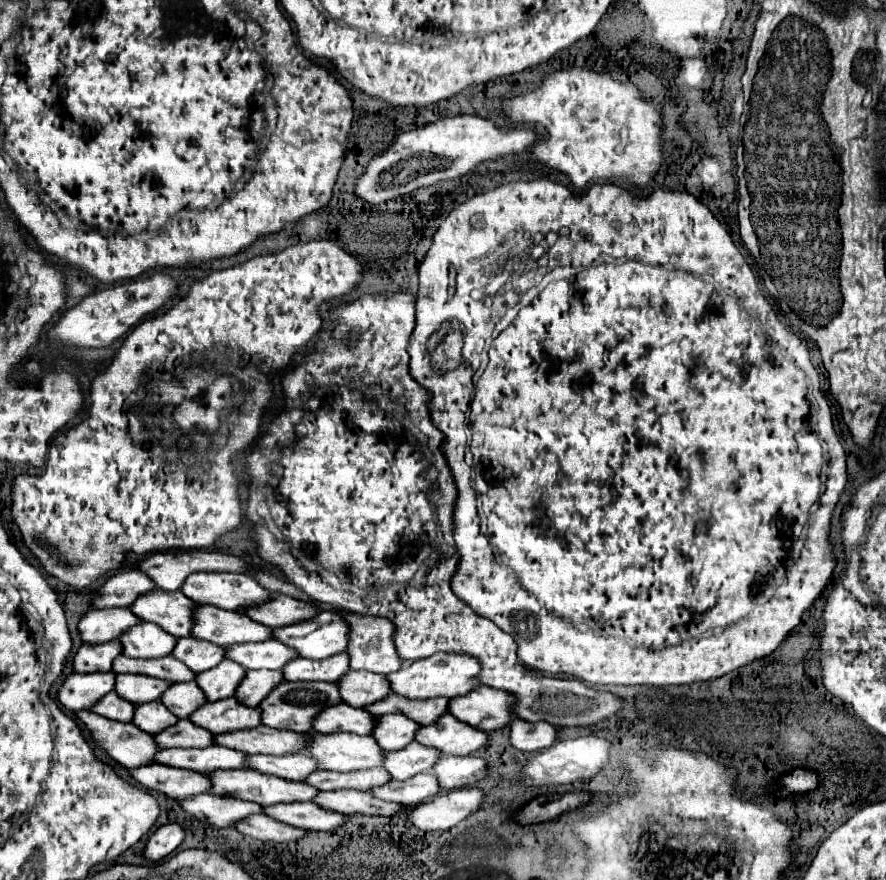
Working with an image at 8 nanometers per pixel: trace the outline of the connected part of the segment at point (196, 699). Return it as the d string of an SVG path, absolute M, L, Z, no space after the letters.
M182 682L182 684L172 684L160 698L160 702L166 708L170 708L170 712L176 714L178 718L190 718L208 700L202 688L198 688L198 684Z

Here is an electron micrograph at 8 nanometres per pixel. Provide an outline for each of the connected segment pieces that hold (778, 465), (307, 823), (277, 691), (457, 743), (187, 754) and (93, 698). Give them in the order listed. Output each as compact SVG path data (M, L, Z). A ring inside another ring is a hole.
M518 180L518 182L508 182L508 184L504 184L504 186L498 186L498 188L494 188L494 190L490 190L490 192L484 192L484 194L476 194L476 196L472 196L472 198L468 198L468 200L466 200L466 202L462 202L462 204L460 204L460 206L458 206L458 208L454 208L454 210L452 210L452 212L450 212L450 214L448 214L448 216L446 216L446 220L444 220L444 222L442 222L442 226L440 226L440 228L438 228L438 230L436 230L436 234L434 234L434 240L432 240L432 246L430 246L430 250L428 250L428 254L426 254L426 258L424 258L424 260L422 260L422 264L420 264L420 270L418 270L418 278L420 278L420 288L418 288L418 296L416 296L416 328L414 328L414 332L412 332L412 336L410 336L410 348L408 348L408 352L410 352L410 374L412 374L412 378L414 378L414 380L416 380L416 382L418 382L418 384L420 384L420 386L422 386L422 388L426 388L426 390L428 390L428 392L430 392L430 400L428 400L428 410L430 410L430 418L432 418L432 424L434 424L434 426L436 426L436 428L438 428L438 430L440 430L440 432L444 432L444 434L446 434L446 438L444 438L444 442L442 442L442 446L440 446L440 450L442 450L442 454L444 454L444 458L446 458L446 462L448 462L448 468L450 468L450 472L452 472L452 476L454 476L454 484L456 484L456 502L454 502L454 512L452 512L452 524L454 524L454 528L452 528L452 534L454 534L454 542L456 542L456 550L458 550L458 554L460 554L460 562L458 562L458 568L456 568L456 574L454 574L454 576L452 576L452 590L454 590L454 592L456 592L456 596L458 596L458 598L460 598L460 600L462 600L462 602L466 602L466 604L468 604L468 606L470 606L470 608L472 608L472 610L476 610L476 612L478 612L478 614L480 614L480 616L484 616L484 618L488 618L488 620L492 620L492 622L494 622L494 624L496 624L496 626L498 626L498 628L500 628L500 630L504 630L504 632L506 632L506 634L510 634L510 636L512 636L512 638L514 638L514 640L516 640L516 644L518 644L518 658L520 658L520 660L522 660L522 662L524 662L524 664L526 664L526 666L530 666L530 668L536 668L536 670L542 670L542 672L550 672L550 676L562 676L562 678L578 678L578 680L584 680L584 682L590 682L590 684L652 684L652 686L670 686L670 684L692 684L692 682L694 682L694 680L712 680L712 678L720 678L720 676L724 676L724 674L728 674L728 672L732 672L732 670L736 670L736 668L742 668L742 666L748 666L748 664L752 664L752 662L754 662L754 660L760 660L760 658L762 658L762 656L768 656L768 654L772 654L772 652L774 652L774 650L776 650L776 648L778 648L778 646L780 646L780 644L782 644L782 640L784 640L784 638L786 638L786 636L788 636L788 634L790 634L790 630L792 630L792 628L796 628L796 626L798 626L798 624L800 624L800 620L802 620L802 614L804 614L804 612L806 612L806 610L808 610L808 608L810 608L810 606L812 606L812 604L814 604L814 600L816 600L816 598L818 598L818 596L820 596L820 592L822 592L822 590L824 590L824 588L826 588L826 584L828 584L828 580L830 580L830 576L832 576L832 572L834 572L834 568L836 568L836 556L834 556L834 544L832 544L832 542L830 542L830 540L828 540L828 536L818 536L818 532L810 532L810 536L814 536L814 538L812 538L812 542L808 542L808 538L810 538L810 536L802 536L802 534L806 534L806 524L808 524L808 518L810 518L810 528L814 528L814 524L816 524L816 522L814 522L814 516L830 516L830 512L834 512L834 510L835 510L835 507L836 507L836 505L837 505L837 504L838 504L838 501L839 501L839 499L840 499L840 496L841 496L841 494L842 494L842 493L843 493L843 492L844 492L844 490L845 490L845 487L846 487L846 484L847 484L847 482L848 482L848 476L847 476L847 471L846 471L846 453L845 453L845 451L844 451L844 448L843 448L843 446L842 446L842 444L841 444L841 442L840 442L840 439L839 439L839 437L838 437L838 440L834 440L834 452L830 452L830 448L826 448L826 450L824 450L824 448L822 448L822 436L820 436L820 434L818 434L818 410L820 410L820 398L824 398L824 400L826 400L826 404L828 404L828 401L827 401L827 399L826 399L826 398L825 398L825 397L824 397L824 395L823 395L823 394L822 394L822 391L821 391L821 390L820 390L820 389L821 389L821 382L820 382L820 377L819 377L819 375L818 375L818 373L817 373L817 371L816 371L816 370L815 370L815 368L814 368L814 366L813 366L813 365L812 365L812 363L811 363L811 360L810 360L810 357L809 357L809 353L810 353L810 352L809 352L809 348L808 348L808 346L807 346L807 343L806 343L806 341L805 341L805 340L804 340L804 339L802 339L802 338L801 338L801 337L799 337L799 336L798 336L798 335L797 335L797 334L796 334L796 333L794 333L794 332L792 332L792 331L791 331L791 330L790 330L790 329L788 329L788 327L786 327L786 326L784 326L784 325L783 325L783 324L782 324L782 323L781 323L781 322L780 322L780 321L779 321L779 319L778 319L778 318L777 318L777 316L776 316L776 313L775 313L775 311L774 311L774 310L773 310L773 306L772 306L772 305L771 305L771 304L770 304L770 303L769 303L769 302L768 302L768 300L767 300L767 299L766 299L766 298L765 298L765 297L764 297L764 295L763 295L763 294L760 294L760 288L758 288L758 284L757 284L757 281L756 281L756 278L755 278L755 276L754 276L754 272L752 272L752 270L751 270L751 269L750 269L750 266L749 266L749 265L748 265L748 264L747 264L747 262L746 262L746 260L744 260L744 256L742 256L742 254L740 254L740 252L738 252L738 248L736 248L736 246L734 246L734 242L732 242L732 238L730 238L730 234L728 234L728 232L726 232L726 228L724 228L724 226L722 226L722 224L720 224L720 222L718 222L718 220L716 220L716 218L714 218L714 214L712 214L712 212L710 212L710 210L708 210L708 208L706 208L706 206L704 206L704 204L702 204L702 202L700 202L700 198L696 198L696 196L692 196L692 194L690 194L690 192L680 192L680 190L668 190L668 188L658 188L658 190L654 190L654 192L652 192L652 194L650 194L650 196L636 196L636 194L632 194L632 192L630 192L630 190L626 190L626 188L622 188L622 186L616 186L616 184L592 184L592 186L590 186L590 188L588 188L588 190L586 190L586 192L582 192L582 194L570 194L570 190L568 190L568 188L566 188L566 186L562 186L562 184L556 184L556 182L552 182L552 180L532 180L532 182L522 182L522 180ZM534 232L558 232L558 234L560 234L560 236L562 236L562 234L564 234L564 236L568 236L568 238L570 238L570 240L576 240L576 242L578 242L578 240L580 240L580 242L582 242L582 240L588 240L588 242L592 242L592 244L586 244L586 246L588 246L588 250L592 250L592 252L598 252L598 254L588 254L588 252L586 252L586 254L584 254L584 258L588 258L588 264L586 264L586 268L584 268L584 270L582 270L582 272L578 272L578 274L576 274L576 276L572 276L572 278L568 278L568 280L556 280L556 282L550 282L550 284L548 284L548 286L546 286L546 288L544 288L544 290L542 290L542 292L540 292L540 294L538 294L538 298L536 298L536 300L534 300L534 302L532 302L532 304L528 304L528 306L526 306L526 308L522 308L522 310L520 310L520 312L518 312L518 316L516 316L516 318L514 318L514 322L512 322L512 324L510 324L510 326L508 326L508 328L506 328L506 330L502 330L502 332L500 332L500 334L498 334L498 336L496 336L496 338L494 338L494 342L492 342L492 346L490 346L490 350L488 350L488 364L486 364L486 368L484 368L484 372L482 372L482 374L480 374L480 376L478 376L478 378L476 378L476 380L474 380L474 390L472 390L472 376L474 376L474 370L476 370L476 362L472 362L472 358L466 358L466 356L472 356L472 354L480 354L480 352L482 352L482 350L484 350L484 342L486 342L486 340L488 340L488 338L490 338L490 334L492 334L492 328L494 328L494 320L490 320L490 316L488 316L488 308L486 308L486 306L484 306L484 304L482 304L482 302L476 302L476 300L474 300L474 298L472 298L472 296L470 296L470 292L472 292L472 290L476 290L476 288L482 288L482 286L484 286L484 282L482 282L482 276L484 276L484 270L486 270L486 264L492 264L492 262L494 262L494 260L498 260L498 258L500 258L500 254L502 254L502 252L504 252L504 250L506 250L506 248L504 248L504 246L514 246L514 244L518 244L518 240L534 240ZM452 318L458 318L458 320L466 320L466 338L464 338L464 360L462 360L462 364L460 364L460 366L462 366L462 368L468 368L468 376L466 376L466 372L460 372L460 368L458 368L458 370L450 370L450 372L438 372L438 370L434 370L434 368L432 368L432 366L430 366L430 358L428 358L428 350L426 350L426 342L428 342L428 338L430 338L430 336L432 336L432 334L434 334L434 332L436 332L436 330L438 330L438 328L440 328L440 324L442 324L442 320L452 320ZM470 392L472 392L472 406L470 406L470 408L472 408L472 410L470 410L470 414L468 414L468 426L466 426L466 412L468 412L468 404L470 404ZM466 428L468 428L468 450L470 450L470 452L472 452L472 460L474 460L474 464L472 464L472 468L470 468L470 466L468 466L468 464L466 464L466 460L464 460L464 456L466 456ZM474 490L476 490L476 498L478 498L478 500L480 500L480 504L482 504L482 512L484 512L484 516L486 516L486 530L484 530L484 536L482 536L482 530L480 530L480 528L478 528L478 512L474 512ZM820 498L822 498L822 508L826 508L826 512L818 512L818 508L816 508L816 506L818 506L818 504L820 504Z
M292 802L292 804L274 804L266 808L266 814L296 826L296 828L306 828L306 830L322 830L322 832L332 832L342 828L350 816L342 816L338 812L330 812L328 808L318 808L314 802Z
M284 682L270 692L270 696L260 704L262 708L262 724L270 728L288 728L294 732L308 732L312 730L314 716L322 712L322 708L330 708L334 704L342 704L342 696L338 692L338 684L330 682Z
M446 714L438 718L434 724L422 726L416 732L416 740L424 746L442 750L444 754L468 756L484 748L490 736L488 732L482 732L480 728L470 728L468 724L462 724L460 720L454 720L454 716Z
M210 746L210 748L166 748L164 752L158 752L156 762L170 764L176 768L196 770L196 772L214 772L214 770L234 770L234 768L246 768L246 756L244 752L234 752L230 748L222 746Z
M98 672L98 674L70 674L62 688L58 690L58 698L64 708L78 712L90 710L102 696L114 690L116 672Z

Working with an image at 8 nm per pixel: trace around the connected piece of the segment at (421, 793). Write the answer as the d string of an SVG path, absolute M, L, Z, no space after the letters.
M424 772L424 774L418 774L404 782L390 780L388 784L374 788L370 792L382 800L392 800L392 802L400 802L404 806L414 806L414 804L422 804L422 800L426 800L426 798L434 798L440 790L442 788L440 788L434 772Z

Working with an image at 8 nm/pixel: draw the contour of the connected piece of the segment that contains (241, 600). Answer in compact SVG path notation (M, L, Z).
M236 572L192 574L186 578L182 592L194 602L216 600L216 602L198 602L198 604L214 604L218 608L234 610L234 612L242 612L242 608L250 608L250 604L264 604L266 600L272 598L272 594L262 588L262 584L250 580L250 576L246 574L236 574Z

